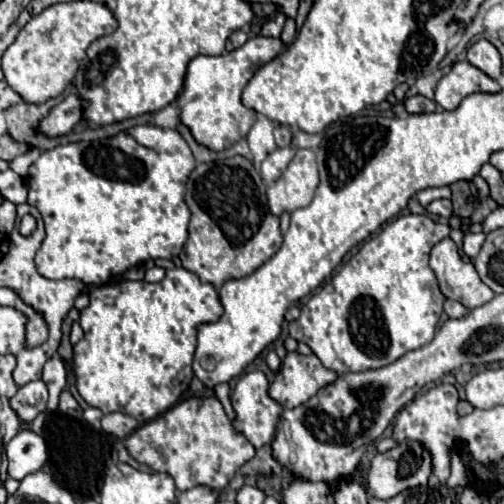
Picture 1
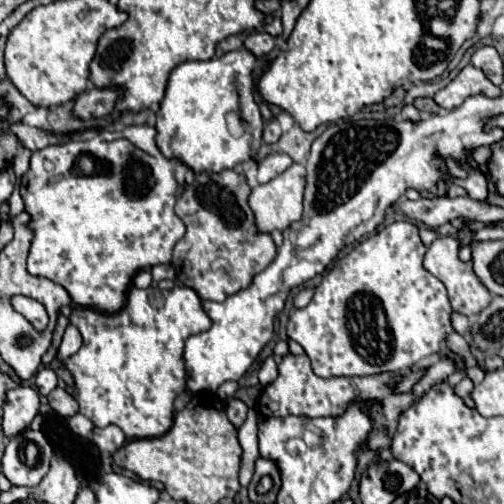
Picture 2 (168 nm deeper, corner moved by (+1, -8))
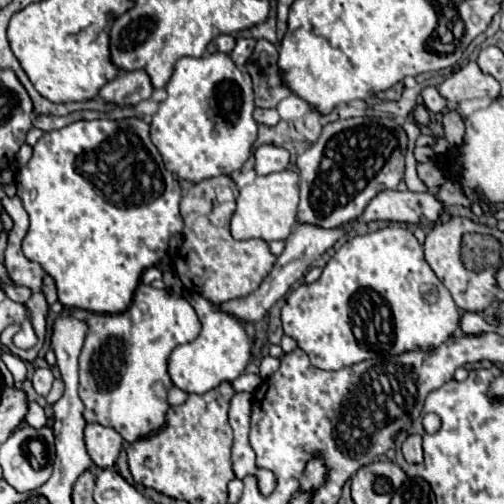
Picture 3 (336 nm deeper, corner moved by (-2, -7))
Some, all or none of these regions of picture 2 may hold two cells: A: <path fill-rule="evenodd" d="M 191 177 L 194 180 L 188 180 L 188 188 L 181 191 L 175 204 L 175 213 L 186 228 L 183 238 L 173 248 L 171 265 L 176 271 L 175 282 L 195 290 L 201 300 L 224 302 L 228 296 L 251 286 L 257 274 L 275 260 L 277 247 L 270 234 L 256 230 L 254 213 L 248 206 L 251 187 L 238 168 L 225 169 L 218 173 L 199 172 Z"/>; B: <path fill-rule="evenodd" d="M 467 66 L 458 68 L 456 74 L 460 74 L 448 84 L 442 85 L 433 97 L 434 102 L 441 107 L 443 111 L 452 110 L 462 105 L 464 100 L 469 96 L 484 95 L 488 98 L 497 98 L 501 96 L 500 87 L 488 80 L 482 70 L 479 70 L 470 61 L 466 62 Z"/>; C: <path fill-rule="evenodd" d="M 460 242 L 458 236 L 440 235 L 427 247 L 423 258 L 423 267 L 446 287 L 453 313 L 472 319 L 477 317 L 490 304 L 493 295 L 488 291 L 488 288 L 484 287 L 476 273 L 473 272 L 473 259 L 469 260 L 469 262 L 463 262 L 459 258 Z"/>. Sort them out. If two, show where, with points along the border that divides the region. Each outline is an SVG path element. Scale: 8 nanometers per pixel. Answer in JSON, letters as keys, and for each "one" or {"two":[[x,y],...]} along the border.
{"A":"one","B":"one","C":"one"}

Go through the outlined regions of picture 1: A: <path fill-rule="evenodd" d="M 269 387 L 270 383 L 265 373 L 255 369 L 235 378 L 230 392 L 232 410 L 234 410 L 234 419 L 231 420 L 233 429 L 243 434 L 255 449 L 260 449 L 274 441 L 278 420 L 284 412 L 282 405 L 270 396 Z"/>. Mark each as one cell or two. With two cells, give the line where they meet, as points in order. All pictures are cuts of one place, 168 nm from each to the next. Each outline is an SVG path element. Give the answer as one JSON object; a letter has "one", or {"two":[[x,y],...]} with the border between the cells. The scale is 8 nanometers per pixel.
{"A":"one"}

